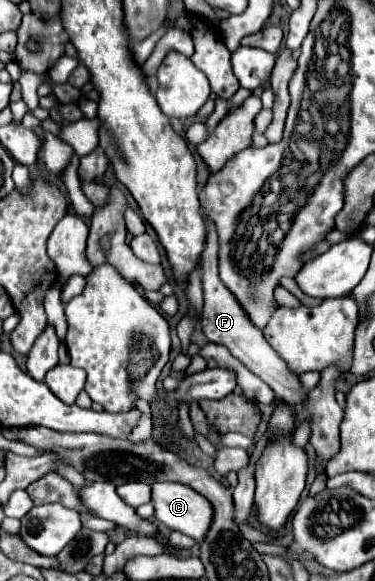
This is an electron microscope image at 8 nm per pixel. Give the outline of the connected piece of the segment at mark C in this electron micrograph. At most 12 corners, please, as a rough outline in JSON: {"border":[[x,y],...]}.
{"border":[[152,483],[154,517],[196,541],[212,507],[182,483]]}

